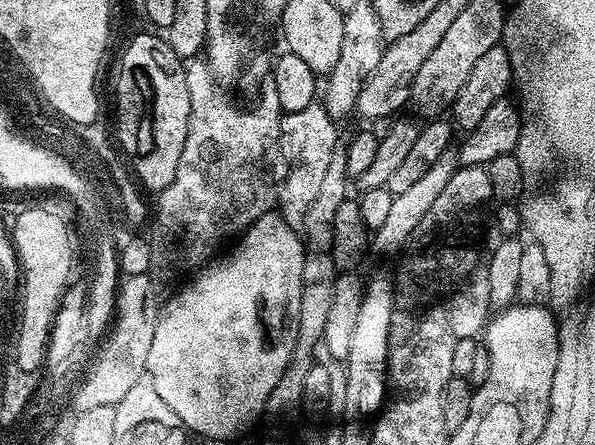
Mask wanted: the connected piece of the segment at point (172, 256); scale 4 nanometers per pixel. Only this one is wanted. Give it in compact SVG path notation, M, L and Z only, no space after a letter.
M197 57L187 60L184 72L186 73L186 85L190 89L190 125L186 133L186 145L182 145L182 158L178 161L178 173L174 173L174 181L170 181L170 185L164 191L159 192L157 199L160 200L156 203L156 228L153 229L153 236L151 235L150 239L152 244L152 271L157 276L160 274L164 279L172 279L175 275L182 274L183 271L189 270L188 272L191 272L193 269L203 267L209 259L221 250L220 242L223 239L229 238L228 240L231 240L233 237L247 231L252 224L258 221L258 217L269 214L278 203L278 183L277 180L272 180L272 166L275 165L276 159L278 163L278 156L280 155L280 117L282 112L278 105L278 93L272 82L264 83L256 107L247 111L244 107L236 107L235 101L220 88L223 87L221 80L213 75L211 67L203 58Z

